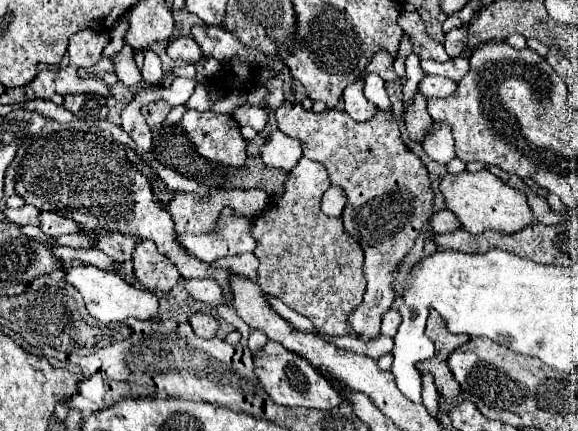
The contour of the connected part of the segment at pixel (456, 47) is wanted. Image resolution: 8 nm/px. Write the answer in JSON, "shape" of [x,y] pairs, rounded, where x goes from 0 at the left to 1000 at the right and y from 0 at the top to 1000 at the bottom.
{"shape":[[[785,65],[785,70],[772,74],[772,97],[768,97],[772,121],[779,130],[796,130],[796,121],[806,111],[803,88],[806,88],[806,65]]]}

